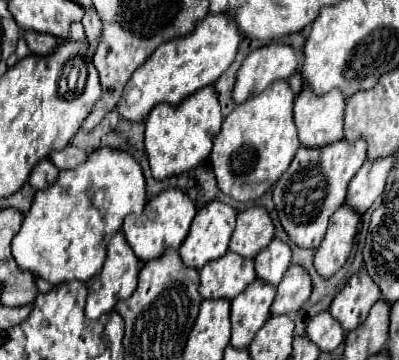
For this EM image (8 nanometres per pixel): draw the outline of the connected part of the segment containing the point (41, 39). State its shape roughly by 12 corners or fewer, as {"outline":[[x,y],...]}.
{"outline":[[24,31],[28,49],[48,55],[58,43],[56,37]]}

